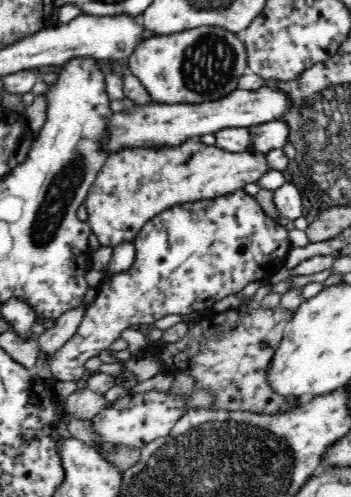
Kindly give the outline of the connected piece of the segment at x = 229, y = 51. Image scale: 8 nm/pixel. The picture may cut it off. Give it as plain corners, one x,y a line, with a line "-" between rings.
200,26
169,36
153,35
141,42
128,56
128,67
158,104
201,104
218,101
238,89
238,80
248,72
247,51
236,34
220,26

